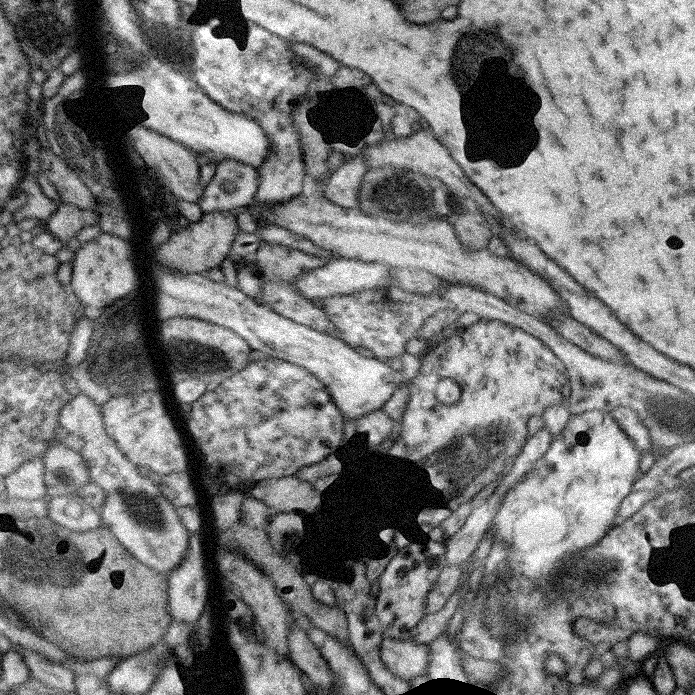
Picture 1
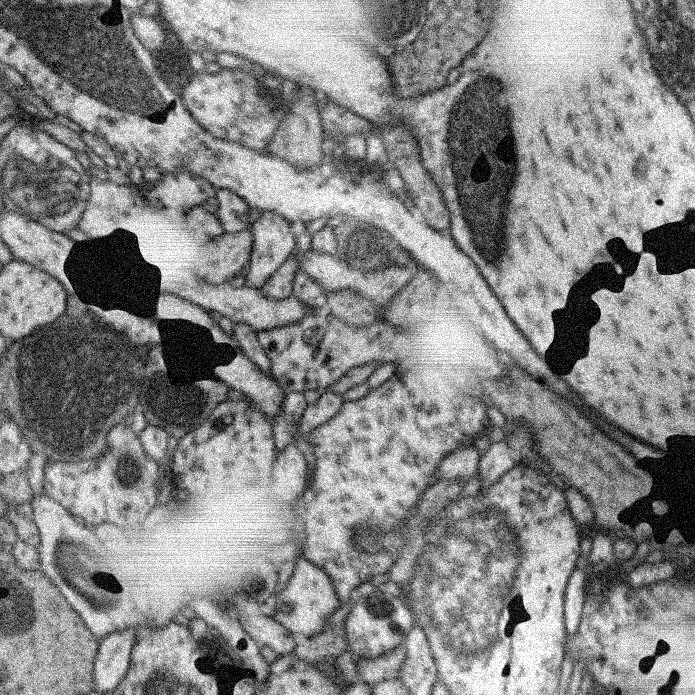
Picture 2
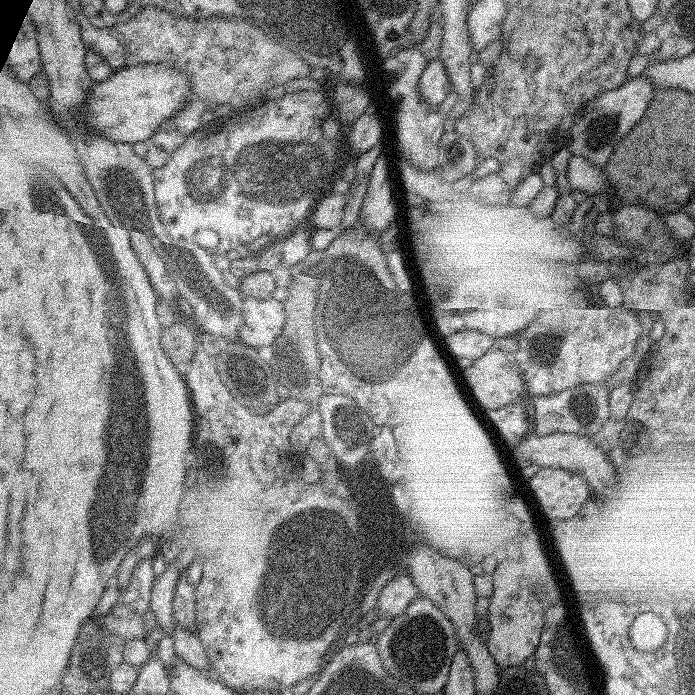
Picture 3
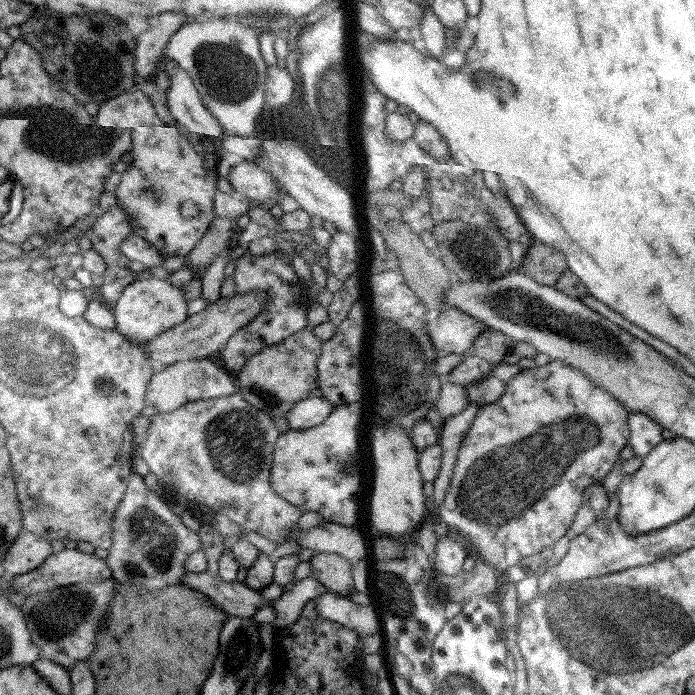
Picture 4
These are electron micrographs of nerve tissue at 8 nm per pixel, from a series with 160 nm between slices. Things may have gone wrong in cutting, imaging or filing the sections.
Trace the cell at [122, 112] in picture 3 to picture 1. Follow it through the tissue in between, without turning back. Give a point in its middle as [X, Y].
[566, 503]

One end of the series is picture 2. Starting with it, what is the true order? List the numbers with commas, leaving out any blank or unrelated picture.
2, 1, 4, 3

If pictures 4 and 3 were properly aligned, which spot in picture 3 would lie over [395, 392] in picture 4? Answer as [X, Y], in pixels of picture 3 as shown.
[371, 299]

